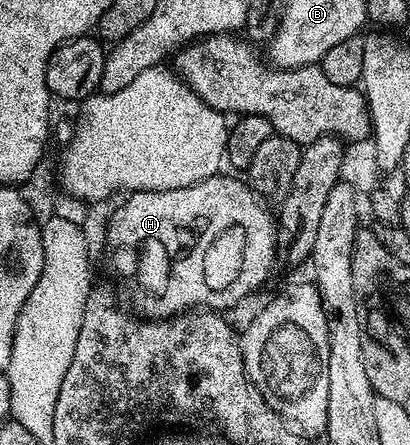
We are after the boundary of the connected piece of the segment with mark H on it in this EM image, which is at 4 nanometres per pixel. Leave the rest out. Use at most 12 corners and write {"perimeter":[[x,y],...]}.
{"perimeter":[[243,179],[133,192],[112,264],[139,315],[225,310],[278,260]]}

